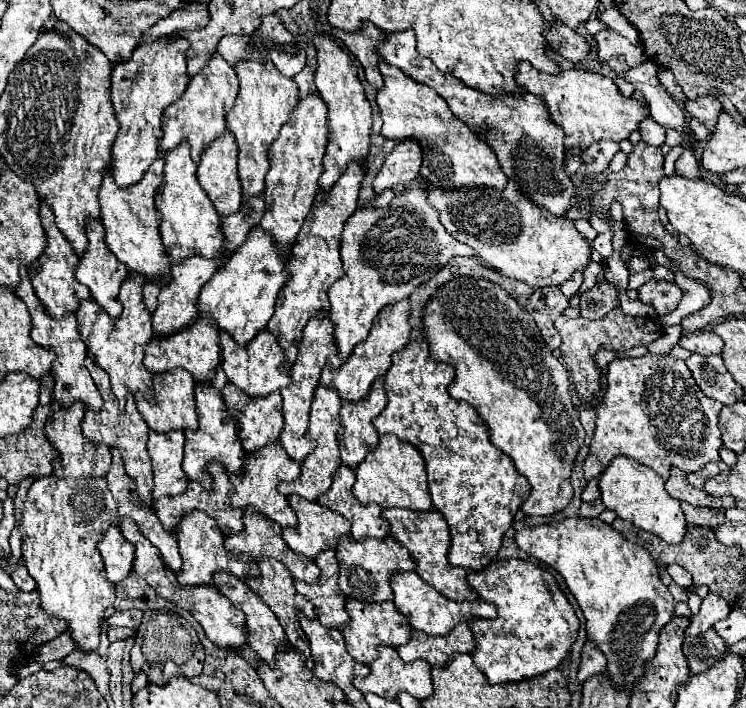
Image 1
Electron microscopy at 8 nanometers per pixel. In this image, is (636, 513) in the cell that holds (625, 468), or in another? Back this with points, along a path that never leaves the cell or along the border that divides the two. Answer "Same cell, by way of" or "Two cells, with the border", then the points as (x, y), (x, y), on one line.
Same cell, by way of (644, 482), (644, 509)

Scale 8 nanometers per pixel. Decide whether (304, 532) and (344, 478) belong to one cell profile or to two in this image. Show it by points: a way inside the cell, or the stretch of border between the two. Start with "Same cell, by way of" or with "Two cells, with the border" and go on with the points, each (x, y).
Two cells, with the border (318, 501), (318, 504), (320, 504), (320, 506), (323, 506), (326, 510), (333, 510), (334, 512), (341, 514), (351, 524), (351, 537)

